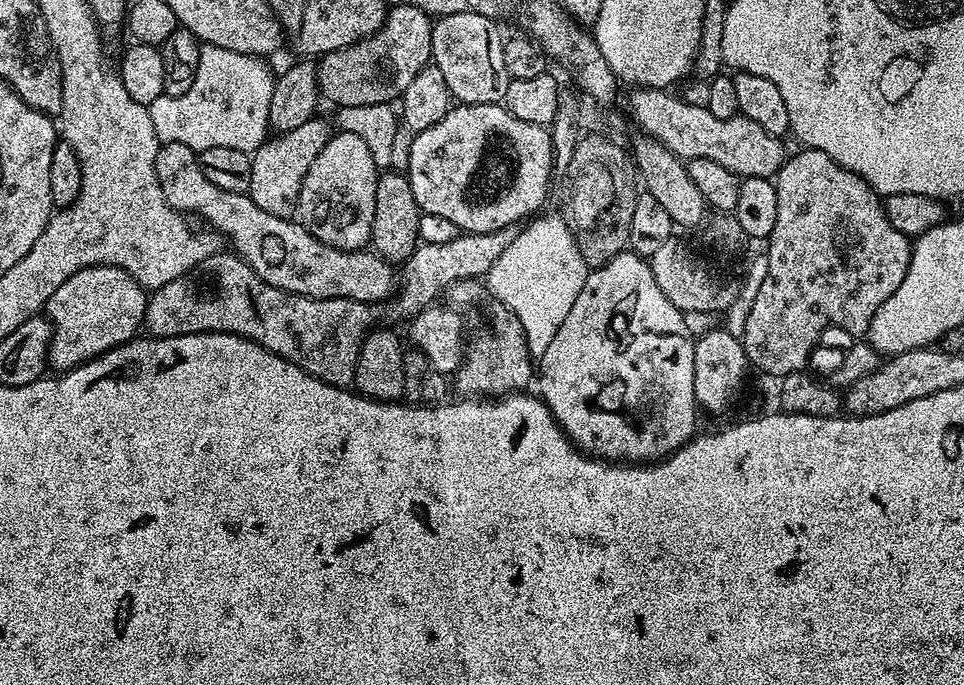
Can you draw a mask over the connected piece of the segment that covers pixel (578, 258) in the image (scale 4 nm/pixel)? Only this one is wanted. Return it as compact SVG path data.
M537 215L517 231L514 242L502 250L498 262L490 266L486 277L491 299L509 308L514 318L518 318L526 346L534 358L546 354L554 334L558 334L558 326L566 322L566 314L570 314L590 271L562 216L544 215Z

